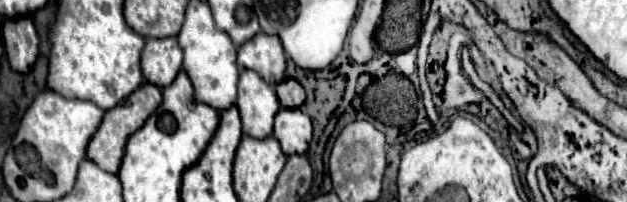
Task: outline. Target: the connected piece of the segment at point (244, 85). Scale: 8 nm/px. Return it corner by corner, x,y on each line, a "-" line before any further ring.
240,70
238,100
236,100
242,132
252,138
268,138
272,134
274,116
280,110
280,100
274,86
264,84
256,72

